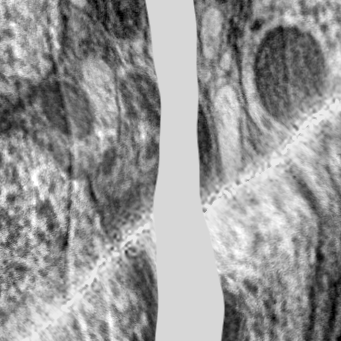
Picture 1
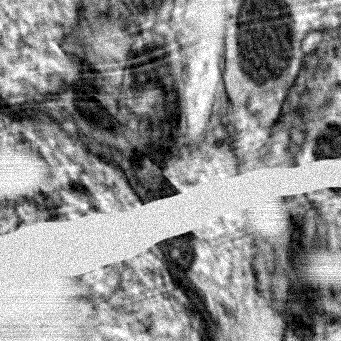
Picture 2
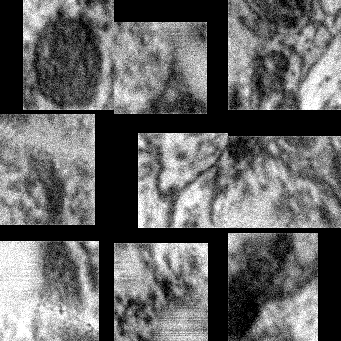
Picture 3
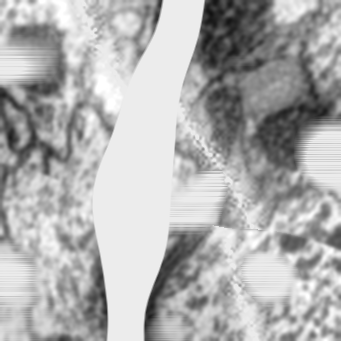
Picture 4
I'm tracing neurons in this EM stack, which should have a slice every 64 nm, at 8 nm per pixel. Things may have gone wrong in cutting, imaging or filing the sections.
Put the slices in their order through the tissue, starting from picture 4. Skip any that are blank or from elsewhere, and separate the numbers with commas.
4, 3, 2, 1

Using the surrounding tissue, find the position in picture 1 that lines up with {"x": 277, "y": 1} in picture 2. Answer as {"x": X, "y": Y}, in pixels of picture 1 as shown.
{"x": 304, "y": 40}

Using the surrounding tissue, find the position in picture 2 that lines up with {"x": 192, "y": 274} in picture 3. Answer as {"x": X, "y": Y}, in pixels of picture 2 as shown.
{"x": 133, "y": 285}

